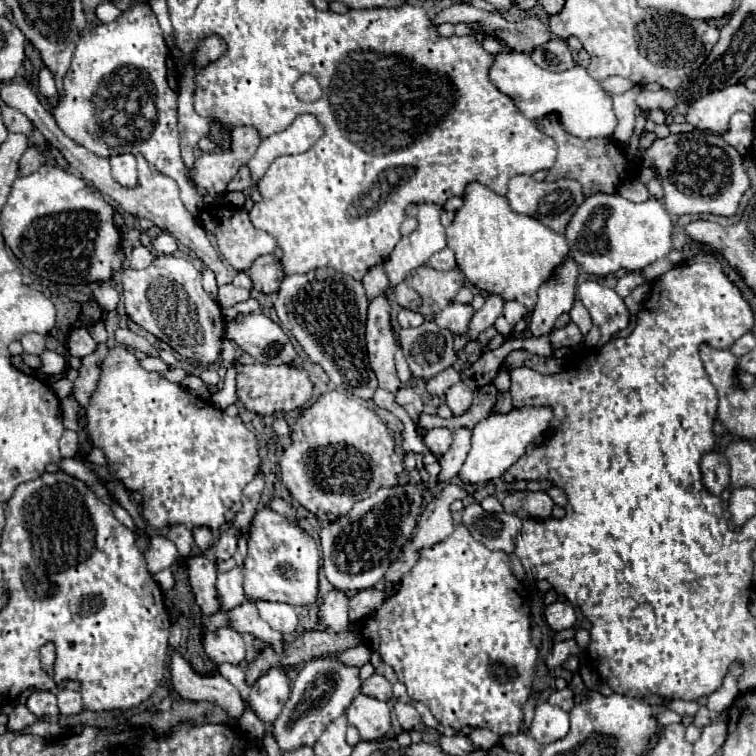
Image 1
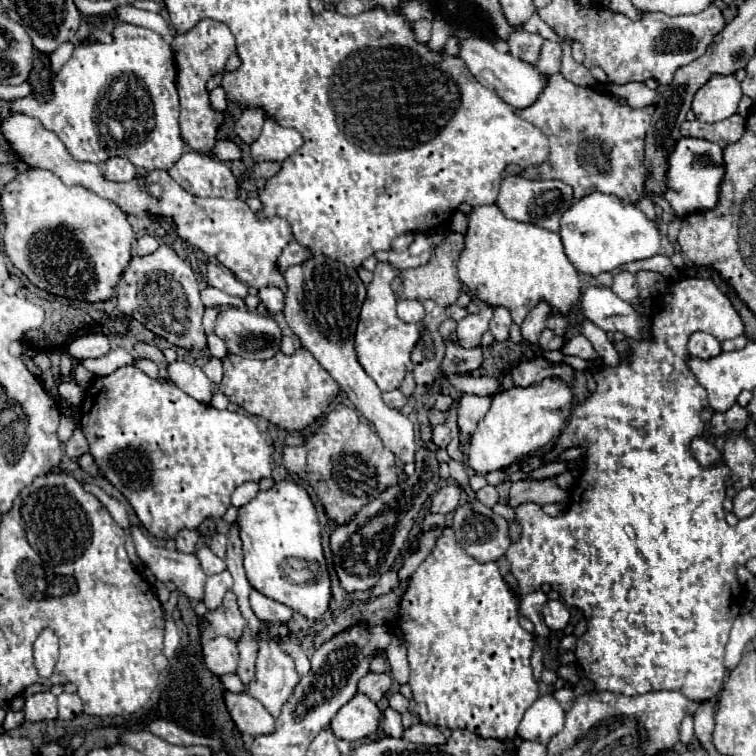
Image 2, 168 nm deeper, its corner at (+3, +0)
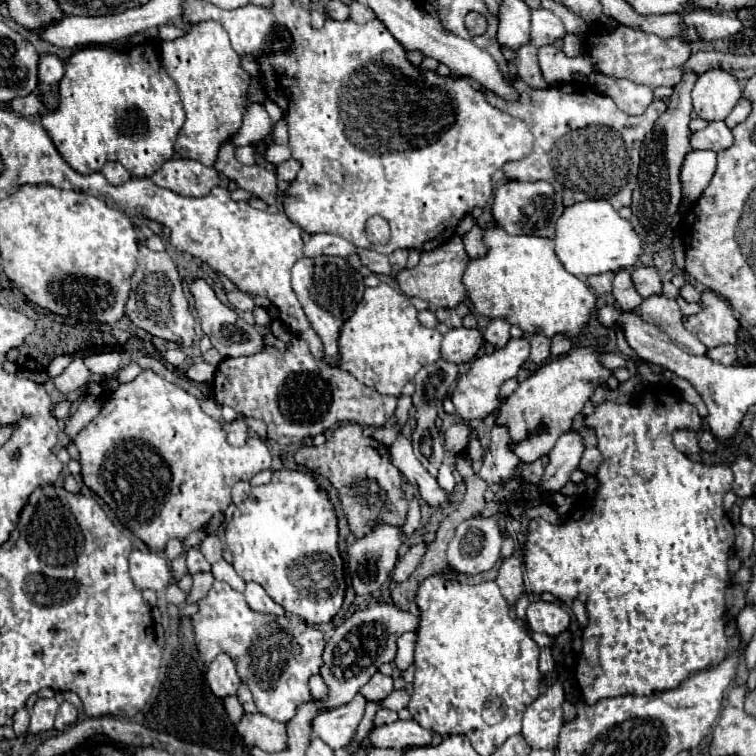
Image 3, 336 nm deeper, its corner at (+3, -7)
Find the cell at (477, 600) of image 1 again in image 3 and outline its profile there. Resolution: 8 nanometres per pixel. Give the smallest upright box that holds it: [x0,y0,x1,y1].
[407,571,539,755]

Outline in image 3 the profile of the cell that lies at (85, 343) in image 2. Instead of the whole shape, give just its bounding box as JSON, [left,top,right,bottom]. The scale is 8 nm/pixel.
[83,351,121,377]

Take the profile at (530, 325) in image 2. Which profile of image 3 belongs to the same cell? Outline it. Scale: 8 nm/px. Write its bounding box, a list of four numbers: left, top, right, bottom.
[451,335,531,421]

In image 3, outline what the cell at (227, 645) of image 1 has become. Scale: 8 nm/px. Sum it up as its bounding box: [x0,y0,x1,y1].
[207,653,241,699]

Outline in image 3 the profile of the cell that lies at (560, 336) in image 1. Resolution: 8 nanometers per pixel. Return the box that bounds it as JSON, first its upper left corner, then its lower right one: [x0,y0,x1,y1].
[529,335,551,365]

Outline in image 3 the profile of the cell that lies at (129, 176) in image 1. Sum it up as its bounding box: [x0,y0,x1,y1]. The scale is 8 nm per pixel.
[101,161,131,185]

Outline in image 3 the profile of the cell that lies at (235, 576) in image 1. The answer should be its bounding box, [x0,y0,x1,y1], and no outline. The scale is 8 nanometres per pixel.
[211,559,245,591]

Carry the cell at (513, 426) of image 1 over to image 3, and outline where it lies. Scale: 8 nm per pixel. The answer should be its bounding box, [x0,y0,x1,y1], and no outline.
[495,347,611,463]

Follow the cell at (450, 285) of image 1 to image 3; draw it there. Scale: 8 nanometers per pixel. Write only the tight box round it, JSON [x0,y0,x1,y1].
[397,235,469,309]

